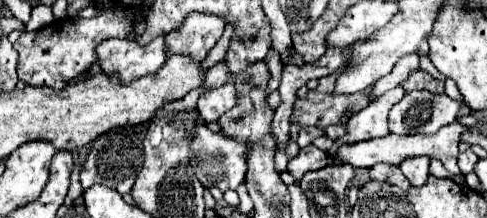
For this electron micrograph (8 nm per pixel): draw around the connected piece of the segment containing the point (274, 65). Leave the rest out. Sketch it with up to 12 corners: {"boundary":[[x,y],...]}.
{"boundary":[[270,51],[264,63],[270,69],[270,85],[266,95],[274,93],[280,85],[284,63],[276,51]]}

